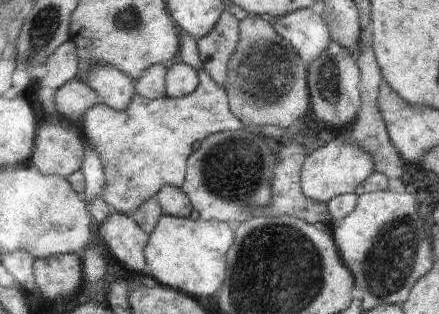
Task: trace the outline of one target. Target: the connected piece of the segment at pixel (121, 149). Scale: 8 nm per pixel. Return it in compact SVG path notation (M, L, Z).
M202 69L200 87L188 97L172 98L170 95L160 99L148 99L136 93L134 101L128 111L118 111L106 102L99 101L86 115L82 117L83 133L90 145L96 147L104 169L106 169L106 191L103 198L106 203L116 210L116 213L130 214L140 209L148 199L158 196L160 191L168 185L183 189L187 182L189 159L194 155L194 144L206 141L210 135L223 131L235 131L243 123L232 115L232 106L229 93L208 69Z

